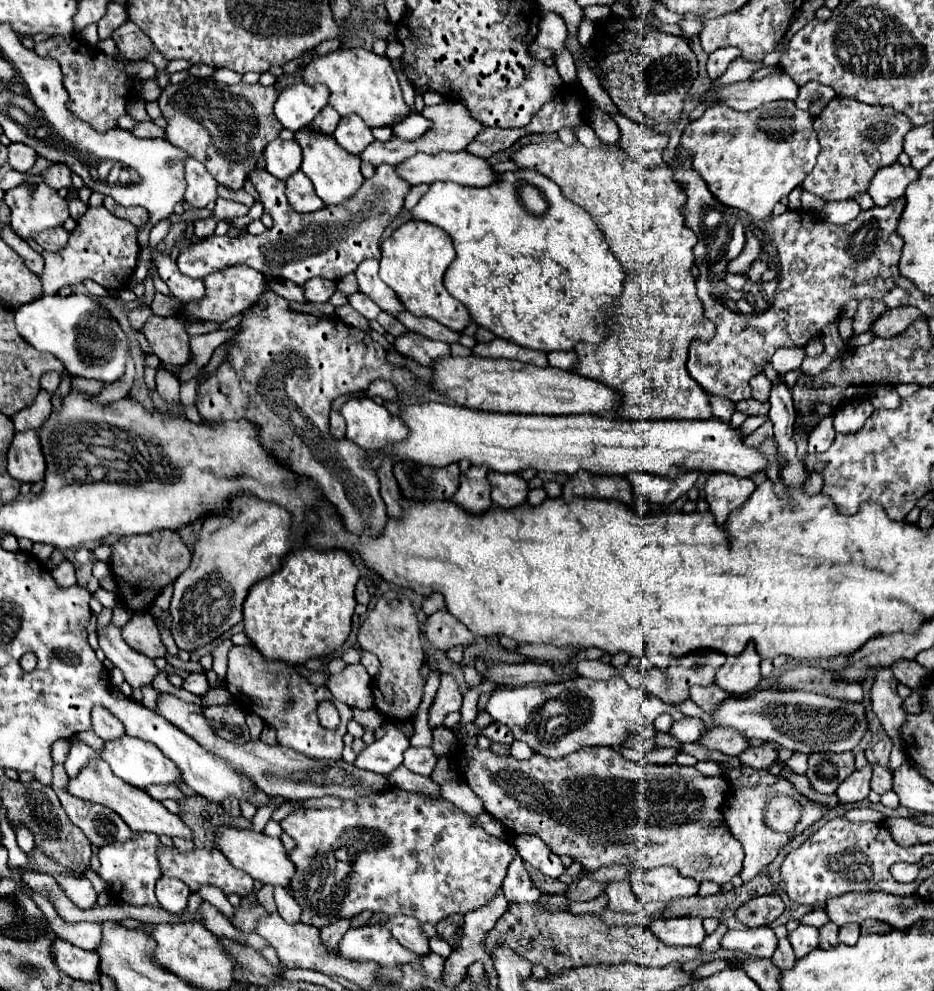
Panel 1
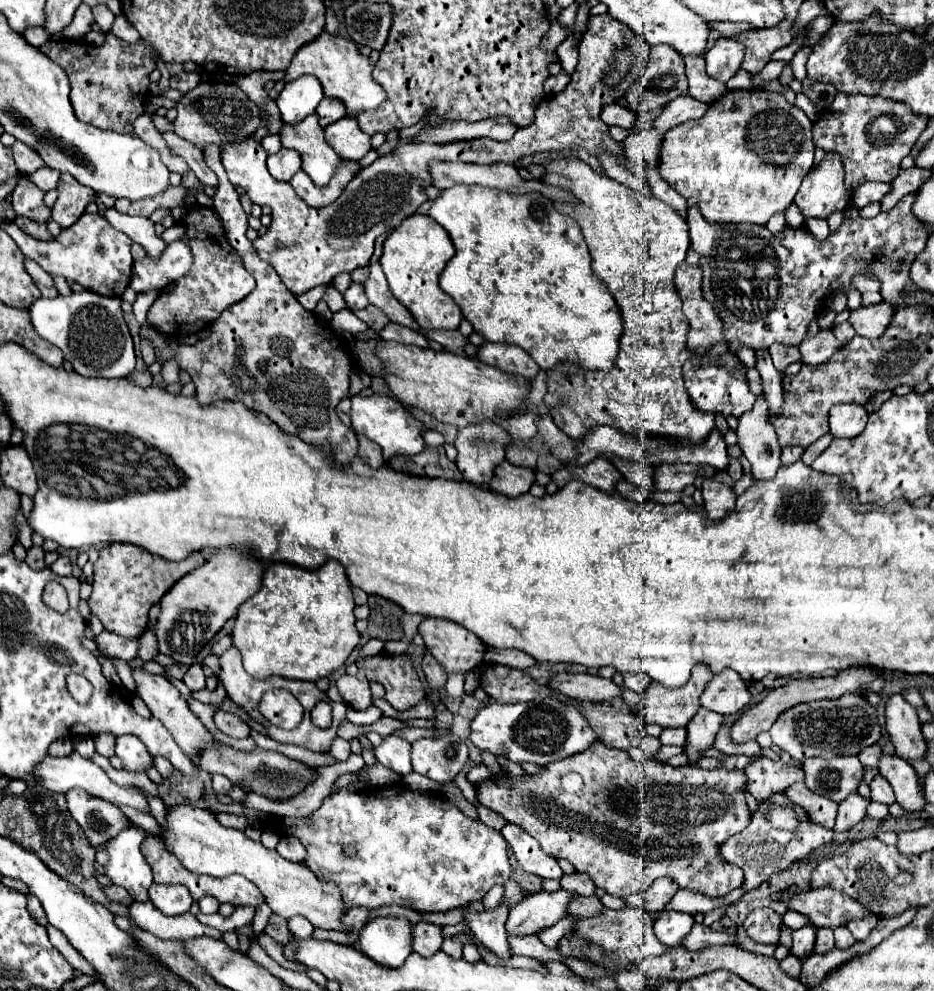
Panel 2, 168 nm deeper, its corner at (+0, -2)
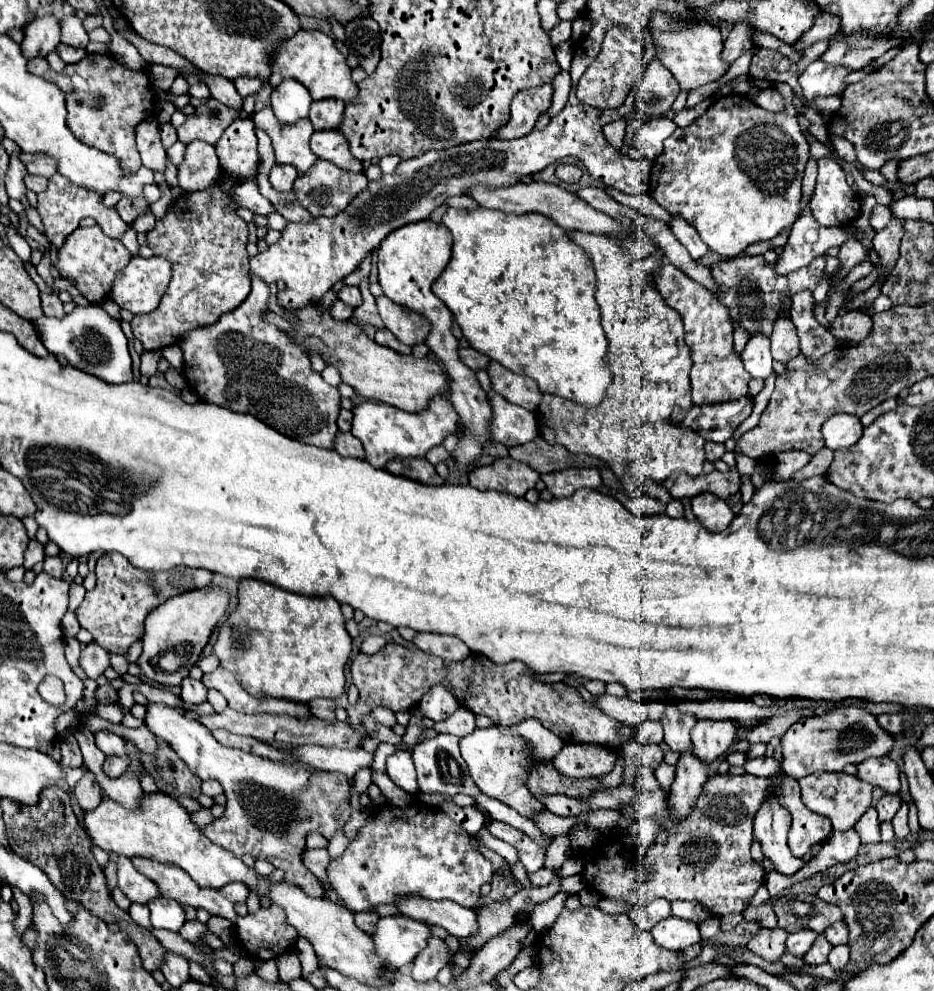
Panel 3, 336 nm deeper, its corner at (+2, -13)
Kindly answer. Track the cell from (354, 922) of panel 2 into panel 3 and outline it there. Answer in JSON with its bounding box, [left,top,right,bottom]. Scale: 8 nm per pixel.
[355,911,379,935]

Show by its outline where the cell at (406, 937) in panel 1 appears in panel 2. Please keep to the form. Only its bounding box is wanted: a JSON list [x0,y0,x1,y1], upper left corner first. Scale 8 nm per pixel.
[413,922,443,956]

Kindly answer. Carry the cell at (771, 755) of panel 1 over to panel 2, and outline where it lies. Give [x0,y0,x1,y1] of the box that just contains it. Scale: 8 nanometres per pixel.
[745,758,803,802]

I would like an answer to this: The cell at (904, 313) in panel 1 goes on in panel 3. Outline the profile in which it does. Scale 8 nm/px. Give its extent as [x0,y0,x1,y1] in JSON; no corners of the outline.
[831,311,873,343]

